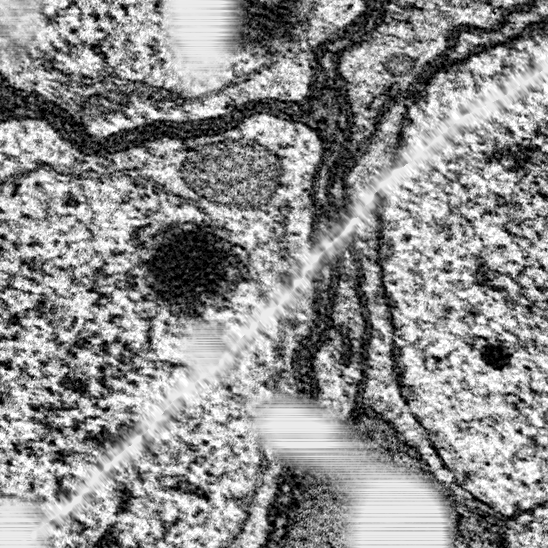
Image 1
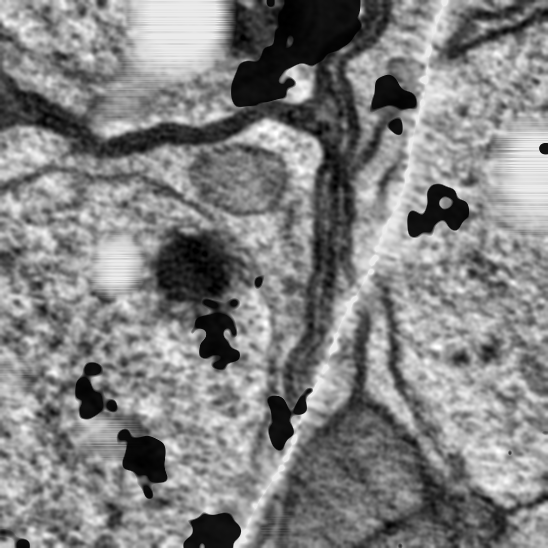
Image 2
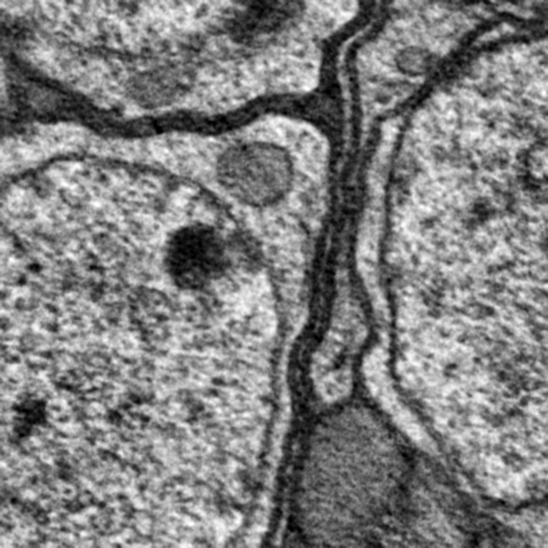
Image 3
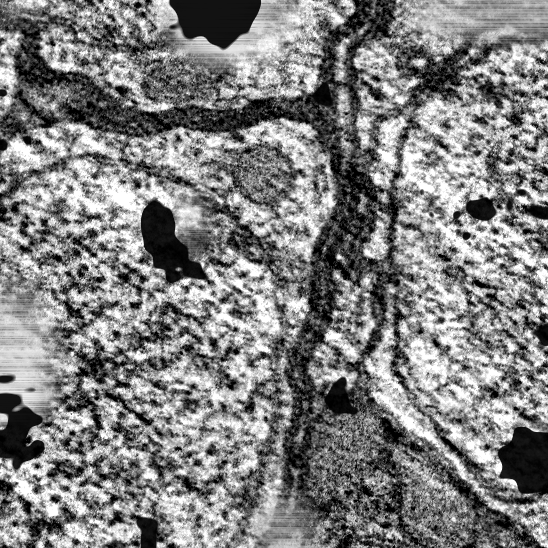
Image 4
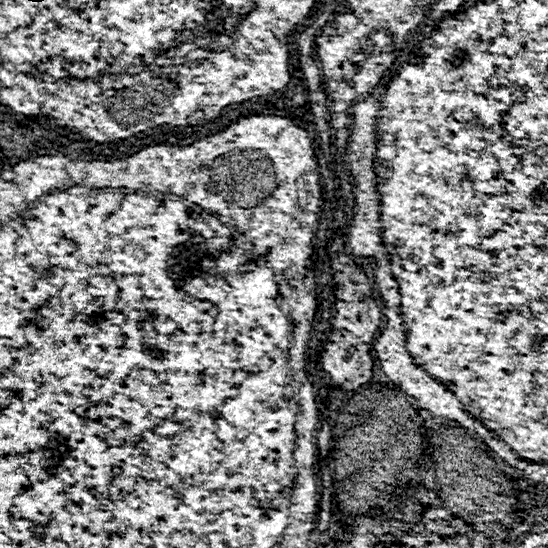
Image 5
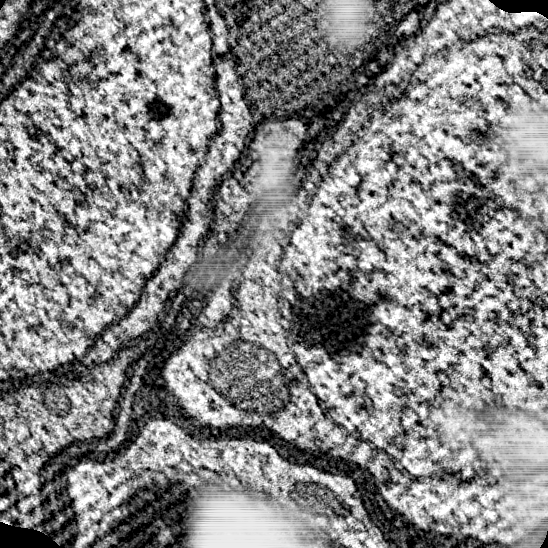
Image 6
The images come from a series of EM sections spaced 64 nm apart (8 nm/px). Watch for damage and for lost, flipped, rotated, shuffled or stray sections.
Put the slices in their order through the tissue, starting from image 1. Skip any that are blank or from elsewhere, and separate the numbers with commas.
1, 2, 6, 3, 5, 4

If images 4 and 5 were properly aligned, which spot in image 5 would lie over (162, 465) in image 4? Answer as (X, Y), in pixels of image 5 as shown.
(195, 481)

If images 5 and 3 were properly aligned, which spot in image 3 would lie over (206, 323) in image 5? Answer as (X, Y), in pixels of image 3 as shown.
(199, 311)

